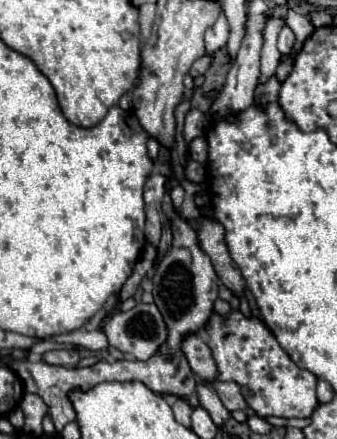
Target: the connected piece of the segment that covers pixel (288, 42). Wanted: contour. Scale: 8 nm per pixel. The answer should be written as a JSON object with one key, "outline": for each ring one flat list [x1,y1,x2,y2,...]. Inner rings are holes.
{"outline":[[284,26,282,32,280,32,280,36,278,36,278,50,282,54,290,54,292,44,294,44,294,34,292,34,292,30,288,26]]}

